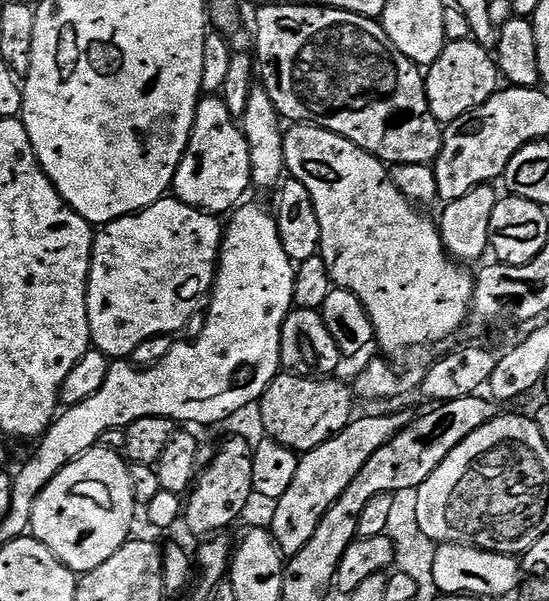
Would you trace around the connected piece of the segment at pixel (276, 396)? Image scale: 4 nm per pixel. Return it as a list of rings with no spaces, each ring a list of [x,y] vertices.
[[[278,374],[258,401],[260,424],[268,431],[265,432],[267,439],[276,440],[282,446],[292,449],[293,452],[303,454],[314,450],[319,444],[347,428],[354,416],[354,411],[352,412],[354,392],[349,385],[347,388],[338,381],[339,379],[336,378],[293,378],[288,374]]]

